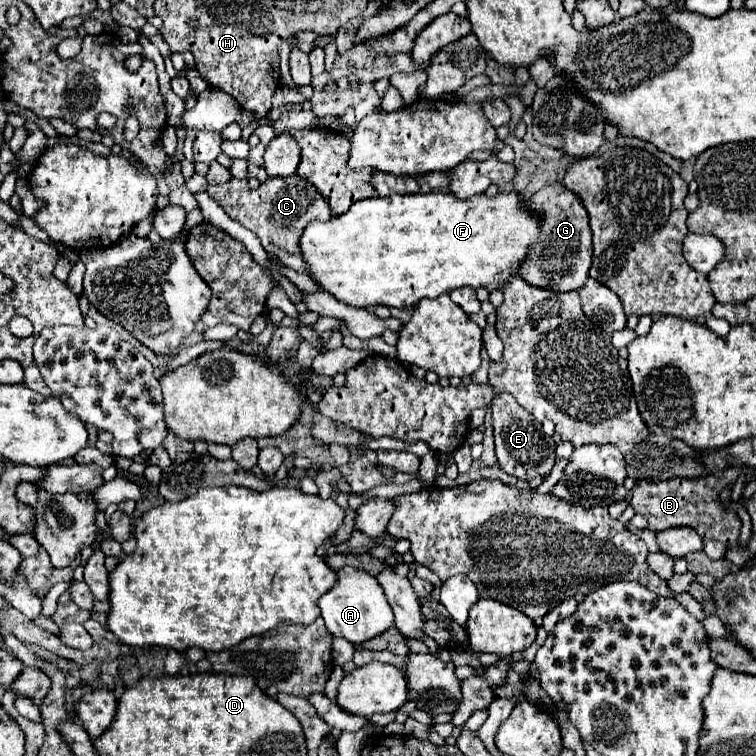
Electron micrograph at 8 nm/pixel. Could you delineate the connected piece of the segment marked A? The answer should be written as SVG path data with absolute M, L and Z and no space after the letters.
M345 566L337 570L337 584L317 600L327 630L351 644L363 644L393 626L393 610L379 586L379 582L359 568Z

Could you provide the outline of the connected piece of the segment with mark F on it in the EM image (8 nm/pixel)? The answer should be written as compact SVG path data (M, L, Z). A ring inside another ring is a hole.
M429 192L429 194L389 194L385 198L379 198L379 196L365 198L357 204L353 204L349 208L349 212L345 212L341 216L333 216L327 222L313 220L303 230L301 240L299 240L299 248L303 254L303 262L307 264L309 276L321 286L323 292L331 294L339 302L345 302L345 304L355 306L355 308L369 308L369 306L383 304L389 308L405 310L409 306L415 306L423 298L437 298L439 294L449 294L451 290L457 290L463 286L473 286L473 288L487 286L489 290L503 288L505 282L509 282L509 278L513 274L517 274L517 266L521 266L521 258L525 258L525 254L529 254L529 242L533 242L533 238L537 238L537 218L529 218L529 214L525 214L525 204L521 202L521 196L517 192L503 192L503 194L497 194L493 198L479 194L479 196L471 196L467 200L459 200L453 194Z

